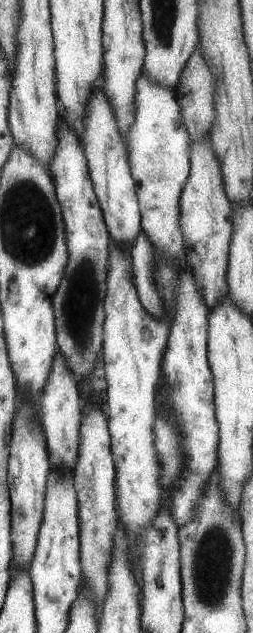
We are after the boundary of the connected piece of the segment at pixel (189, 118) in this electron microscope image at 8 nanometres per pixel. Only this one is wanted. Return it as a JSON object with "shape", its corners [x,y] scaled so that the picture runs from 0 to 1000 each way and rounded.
{"shape":[[[775,73],[708,120],[711,126],[688,139],[739,212],[755,224],[822,216],[818,207],[842,186],[842,137],[830,133],[834,115],[794,95]]]}

